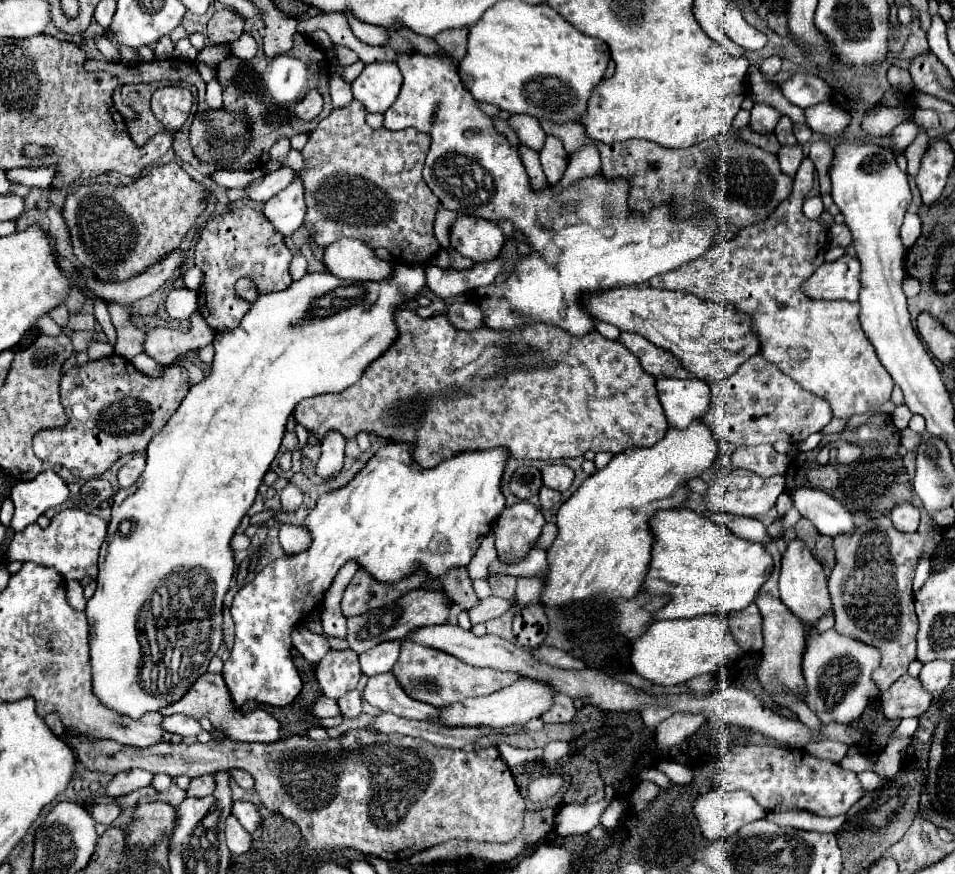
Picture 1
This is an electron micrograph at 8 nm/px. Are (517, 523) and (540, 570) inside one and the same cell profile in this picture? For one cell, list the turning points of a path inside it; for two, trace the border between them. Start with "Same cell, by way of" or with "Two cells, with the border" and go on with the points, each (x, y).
Two cells, with the border (506, 566), (518, 565), (518, 562), (522, 562), (524, 558), (527, 558), (528, 554), (535, 547)

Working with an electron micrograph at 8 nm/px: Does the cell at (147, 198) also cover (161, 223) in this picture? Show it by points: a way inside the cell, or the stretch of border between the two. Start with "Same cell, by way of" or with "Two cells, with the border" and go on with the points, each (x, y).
Same cell, by way of (158, 209)

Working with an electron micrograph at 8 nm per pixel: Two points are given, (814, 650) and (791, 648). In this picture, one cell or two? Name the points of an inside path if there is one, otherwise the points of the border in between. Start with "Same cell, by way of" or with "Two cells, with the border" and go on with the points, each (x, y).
Two cells, with the border (803, 699), (805, 684), (801, 673), (801, 659), (803, 656), (805, 646), (805, 625)

